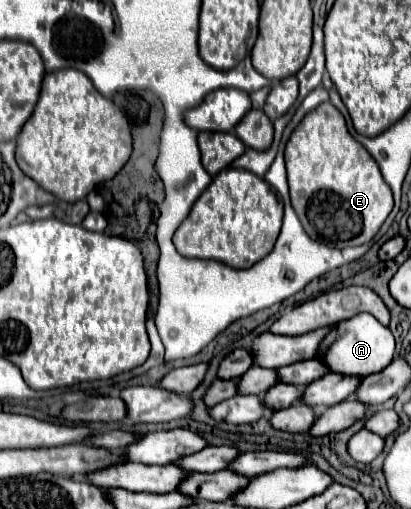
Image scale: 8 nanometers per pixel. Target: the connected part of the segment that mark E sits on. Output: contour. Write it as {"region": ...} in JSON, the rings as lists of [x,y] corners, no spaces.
{"region":[[[323,102],[309,114],[305,114],[305,118],[293,130],[285,146],[285,166],[287,166],[291,206],[297,212],[303,230],[309,234],[309,238],[317,242],[333,244],[333,248],[361,246],[379,232],[379,228],[383,226],[385,218],[393,208],[391,188],[385,184],[377,162],[349,134],[343,114],[337,108],[333,108],[331,102]]]}

